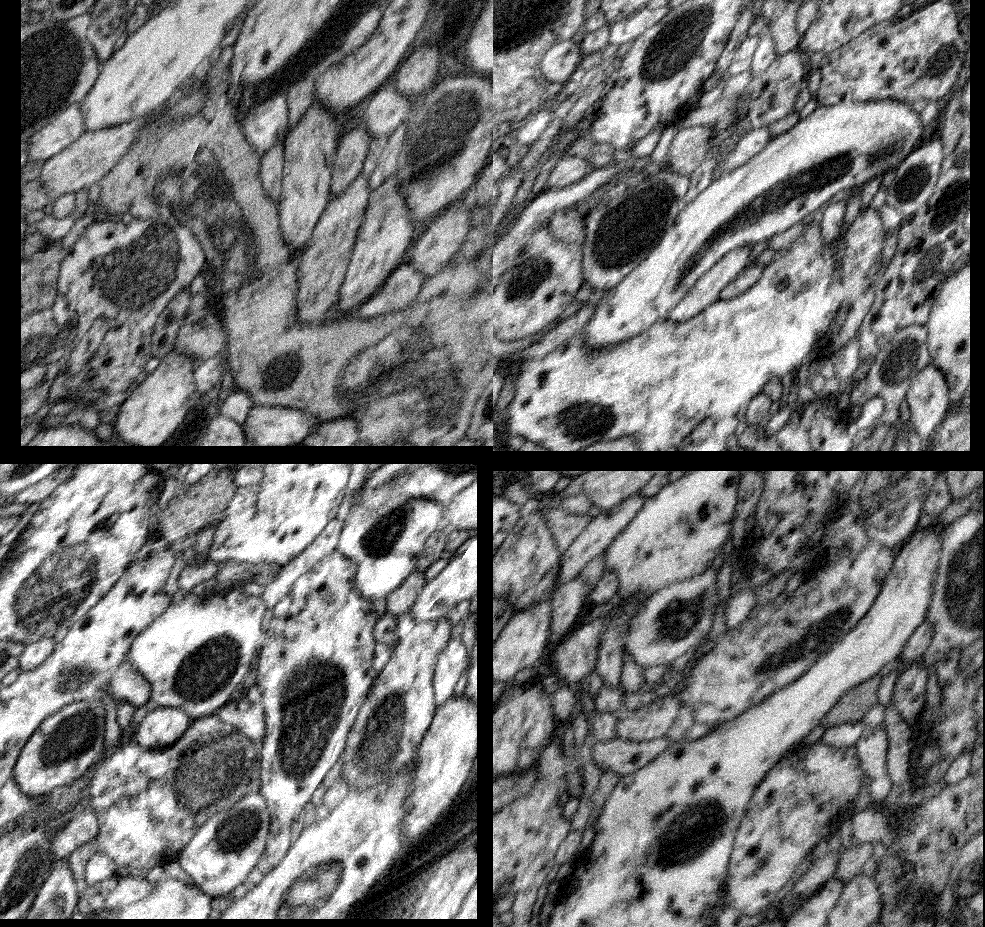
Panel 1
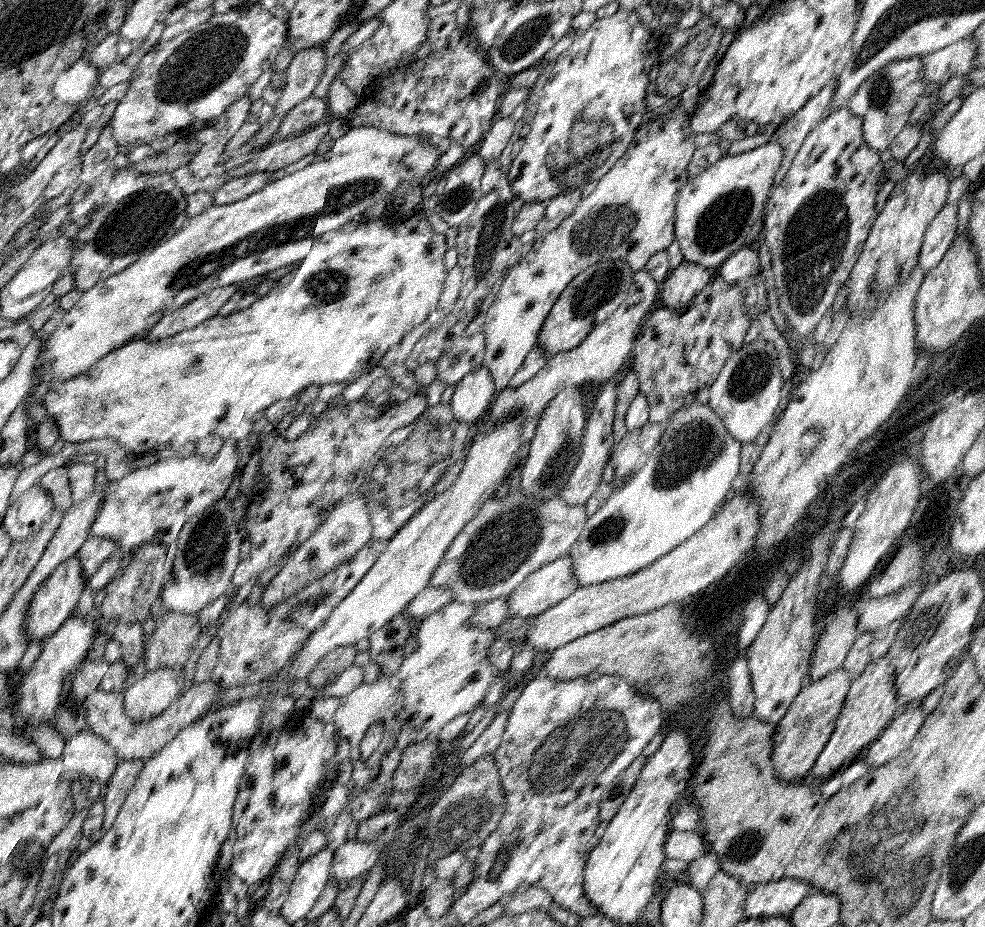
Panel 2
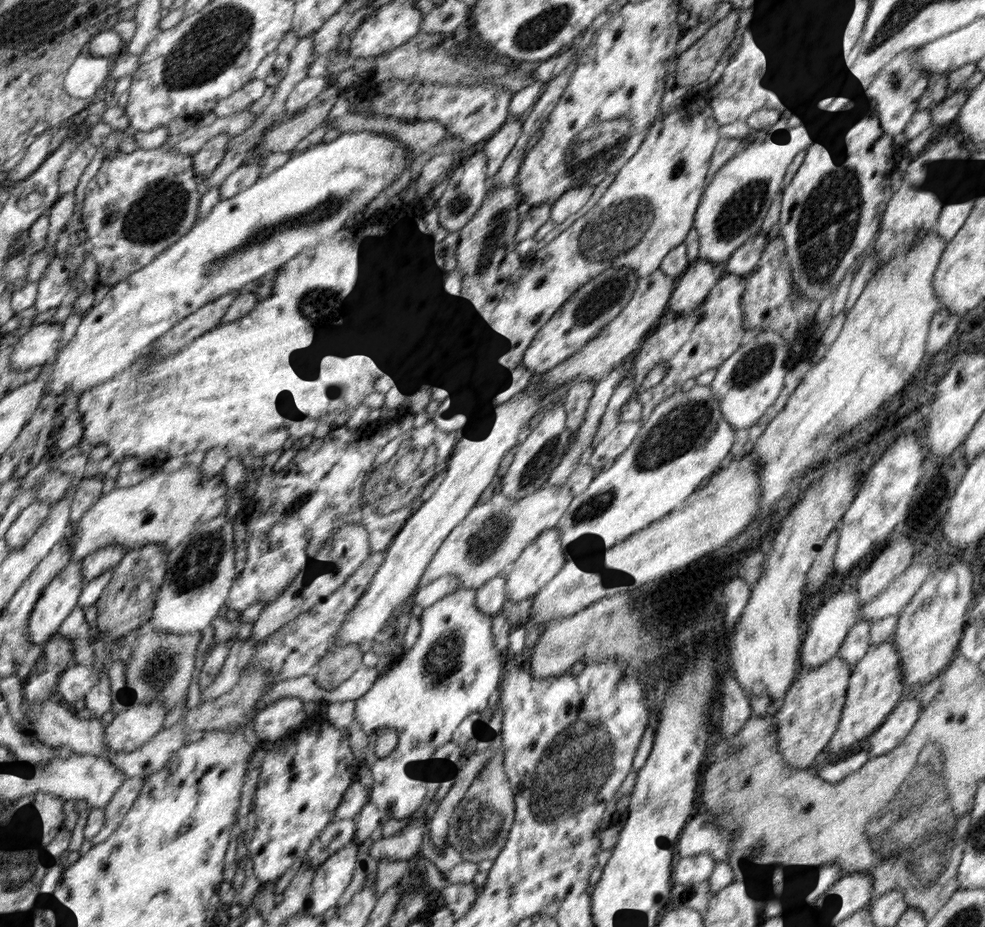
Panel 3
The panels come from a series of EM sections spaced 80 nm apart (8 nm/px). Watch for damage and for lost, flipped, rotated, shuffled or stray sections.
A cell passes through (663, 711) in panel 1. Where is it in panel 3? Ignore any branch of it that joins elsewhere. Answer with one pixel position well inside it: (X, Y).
(128, 731)

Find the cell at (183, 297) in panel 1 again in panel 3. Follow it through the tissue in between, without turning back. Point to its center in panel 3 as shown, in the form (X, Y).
(617, 813)

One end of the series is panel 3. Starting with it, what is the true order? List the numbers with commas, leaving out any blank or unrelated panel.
3, 2, 1

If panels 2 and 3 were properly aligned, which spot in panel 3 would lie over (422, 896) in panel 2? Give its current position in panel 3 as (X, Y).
(448, 899)

